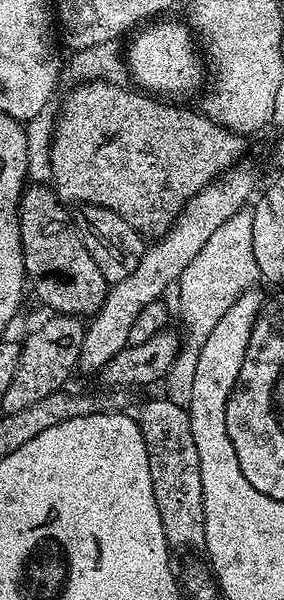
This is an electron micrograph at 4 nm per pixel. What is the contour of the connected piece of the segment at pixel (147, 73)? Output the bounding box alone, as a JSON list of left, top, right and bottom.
[124,21,204,97]

